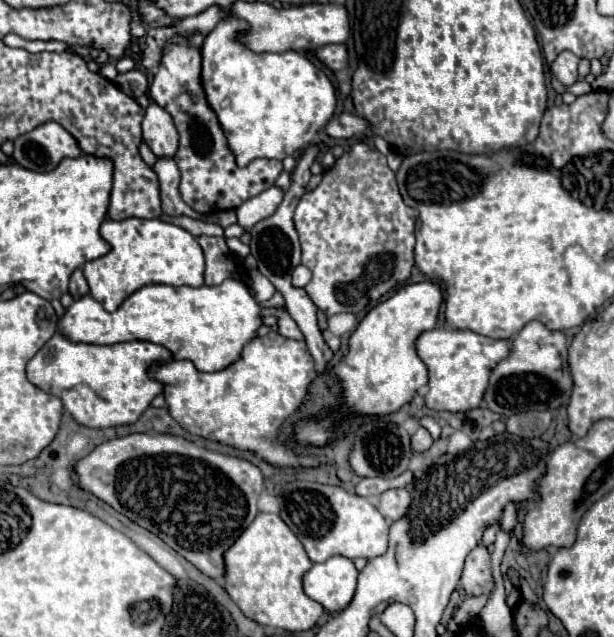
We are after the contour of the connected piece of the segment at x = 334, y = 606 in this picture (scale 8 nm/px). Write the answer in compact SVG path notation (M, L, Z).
M333 556L323 564L313 564L303 578L309 598L319 602L327 612L341 612L355 596L357 568L345 556Z

